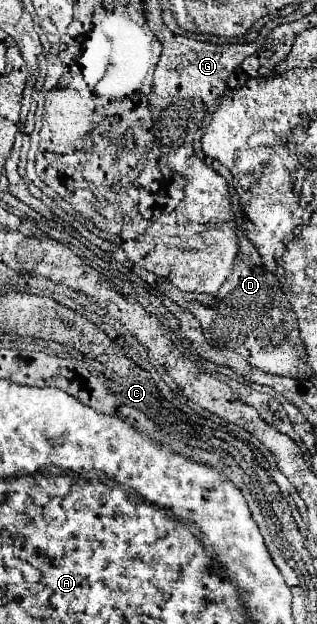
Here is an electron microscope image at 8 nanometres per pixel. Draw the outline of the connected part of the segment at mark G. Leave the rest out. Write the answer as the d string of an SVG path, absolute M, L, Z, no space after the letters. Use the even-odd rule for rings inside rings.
M271 22L265 24L263 30L259 32L259 36L247 44L209 44L209 42L191 40L191 38L179 36L179 34L175 34L175 38L165 38L163 40L165 50L161 54L161 62L155 68L151 112L147 112L149 118L143 118L139 122L137 130L133 130L133 134L145 134L145 148L155 148L153 150L153 182L147 182L147 180L143 182L143 160L141 160L141 170L137 170L137 178L133 178L133 182L129 182L129 186L125 186L125 202L121 202L121 222L113 222L113 226L109 226L109 232L117 234L119 238L121 238L121 234L137 234L137 240L127 240L121 244L123 250L127 252L127 256L131 260L135 260L137 264L141 264L143 268L155 272L157 276L167 278L171 284L175 284L179 290L185 290L185 292L215 294L221 288L221 284L227 280L227 276L233 268L233 262L239 254L235 214L231 212L231 194L229 194L227 182L223 176L219 176L215 170L211 170L203 160L199 160L195 156L193 136L201 128L201 122L205 118L207 100L215 100L221 96L221 92L225 92L229 74L233 74L233 70L249 54L257 52L257 48L263 44L263 38L269 28L271 28ZM135 244L143 244L143 246L135 250L133 248Z

